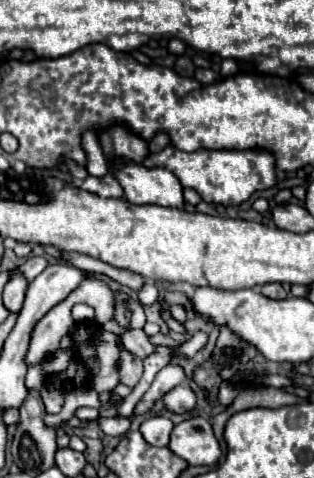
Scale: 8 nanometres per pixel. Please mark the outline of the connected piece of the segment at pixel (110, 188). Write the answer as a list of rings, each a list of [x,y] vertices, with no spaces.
[[[110,172],[106,176],[88,176],[82,186],[82,190],[86,192],[94,192],[96,196],[102,196],[102,198],[122,198],[122,186],[118,184],[118,180],[114,180],[114,176],[110,176]]]

